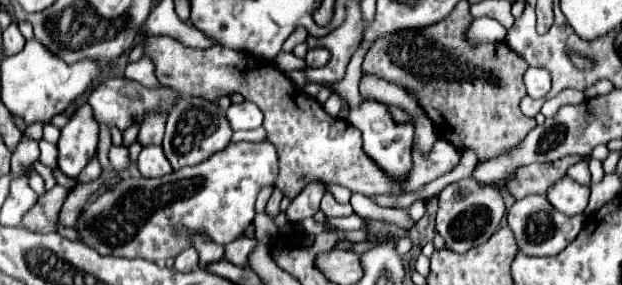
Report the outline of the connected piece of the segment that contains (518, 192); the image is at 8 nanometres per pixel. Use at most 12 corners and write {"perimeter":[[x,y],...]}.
{"perimeter":[[564,156],[548,166],[518,168],[506,190],[514,198],[546,192],[584,160]]}

